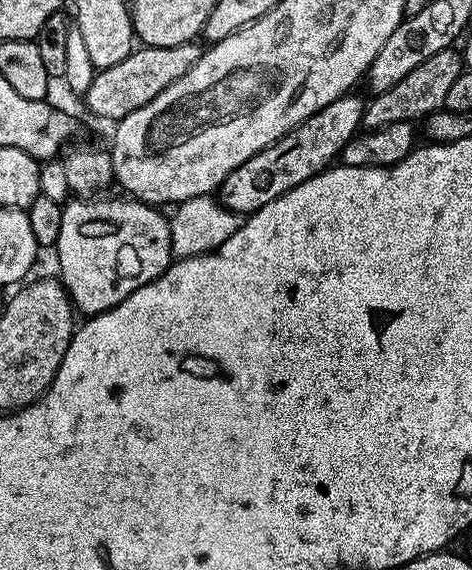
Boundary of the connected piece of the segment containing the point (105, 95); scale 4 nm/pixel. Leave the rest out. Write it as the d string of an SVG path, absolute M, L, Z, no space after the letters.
M192 41L171 48L142 45L134 49L133 54L127 56L127 60L119 60L119 64L94 73L91 88L87 88L83 95L86 108L95 117L106 118L110 124L120 122L122 118L135 112L135 108L143 108L143 104L155 100L155 96L159 96L163 88L179 80L179 76L183 76L183 72L187 72L187 68L191 68L195 60L199 60L202 47L197 45L196 41Z

